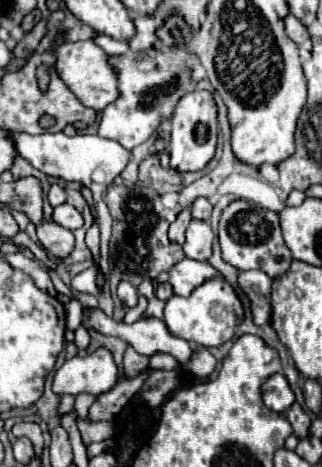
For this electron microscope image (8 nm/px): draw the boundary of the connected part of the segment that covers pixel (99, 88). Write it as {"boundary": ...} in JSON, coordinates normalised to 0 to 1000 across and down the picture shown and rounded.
{"boundary":[[[239,88],[239,92],[177,92],[165,101],[171,118],[171,156],[196,178],[220,191],[220,199],[264,225],[283,229],[289,238],[314,238],[326,225],[357,216],[363,208],[363,165],[357,148],[332,135],[332,118],[314,101],[301,101],[289,88]]]}

